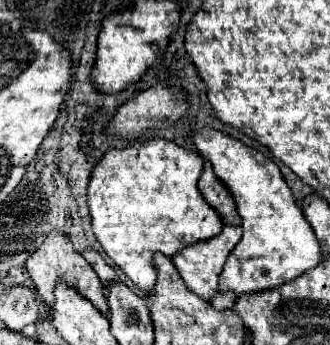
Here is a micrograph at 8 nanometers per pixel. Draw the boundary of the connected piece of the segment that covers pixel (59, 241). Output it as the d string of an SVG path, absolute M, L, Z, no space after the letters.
M50 230L46 234L44 244L34 250L34 254L28 256L26 260L26 270L30 272L38 294L42 296L42 300L50 306L54 302L54 278L56 276L64 276L72 286L78 288L78 292L82 296L86 296L102 314L108 312L108 304L106 304L106 296L104 296L104 286L100 282L100 278L96 276L96 272L92 270L92 266L84 260L84 256L80 252L76 252L70 244L70 240L66 236L62 236L62 230Z

